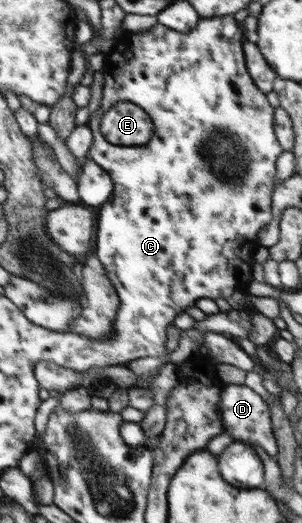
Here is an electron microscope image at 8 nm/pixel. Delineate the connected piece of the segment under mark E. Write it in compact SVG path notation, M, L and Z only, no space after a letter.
M121 101L105 112L100 130L105 140L113 145L141 146L151 141L154 125L144 109L129 101Z

